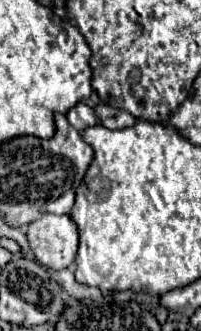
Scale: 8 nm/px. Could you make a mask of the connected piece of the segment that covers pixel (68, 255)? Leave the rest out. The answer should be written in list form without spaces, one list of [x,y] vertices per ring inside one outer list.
[[[43,214],[39,220],[27,226],[27,240],[31,256],[39,264],[51,270],[63,270],[69,268],[75,260],[79,234],[67,214]]]

